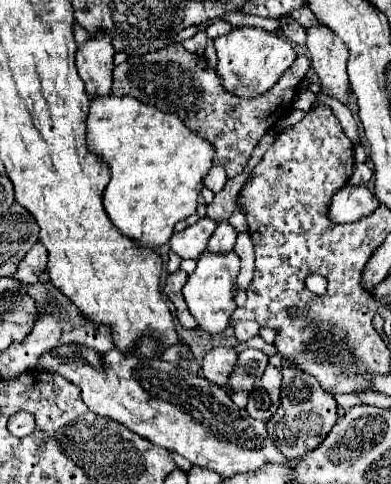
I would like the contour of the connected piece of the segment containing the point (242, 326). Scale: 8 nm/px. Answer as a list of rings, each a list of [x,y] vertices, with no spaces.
[[[240,321],[238,325],[234,325],[234,335],[242,343],[242,341],[248,341],[248,339],[256,337],[258,329],[260,329],[260,325],[254,323],[254,321]]]

